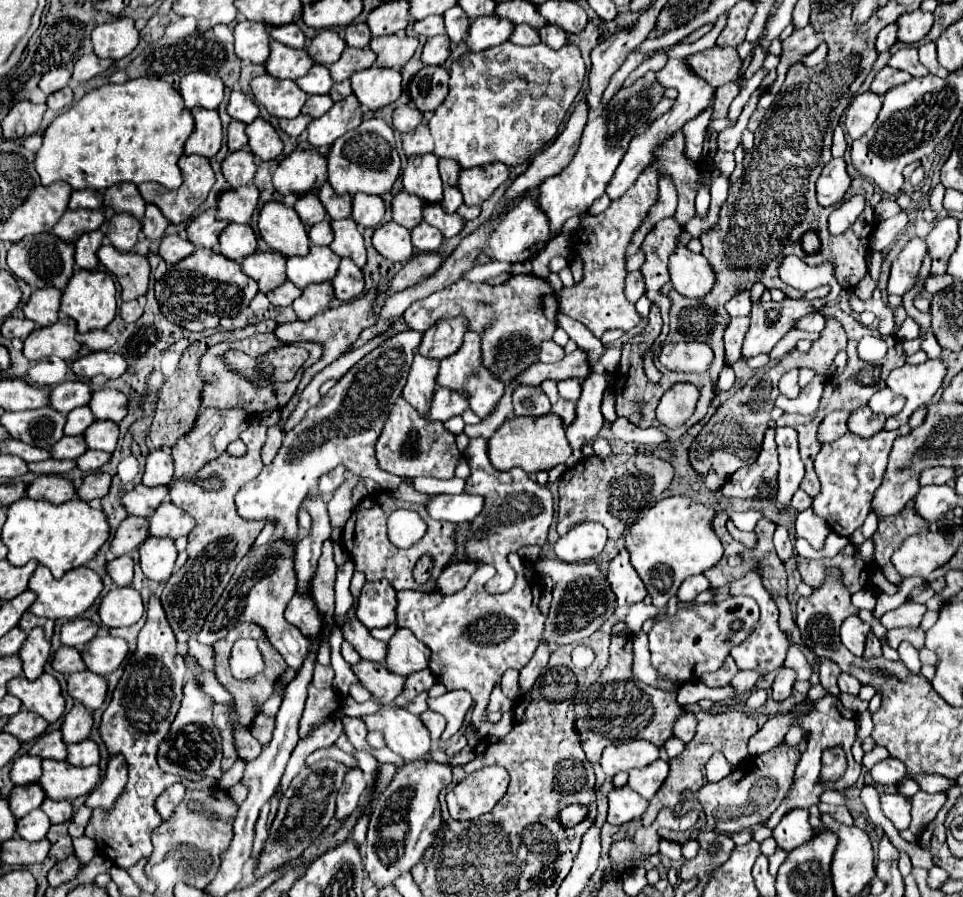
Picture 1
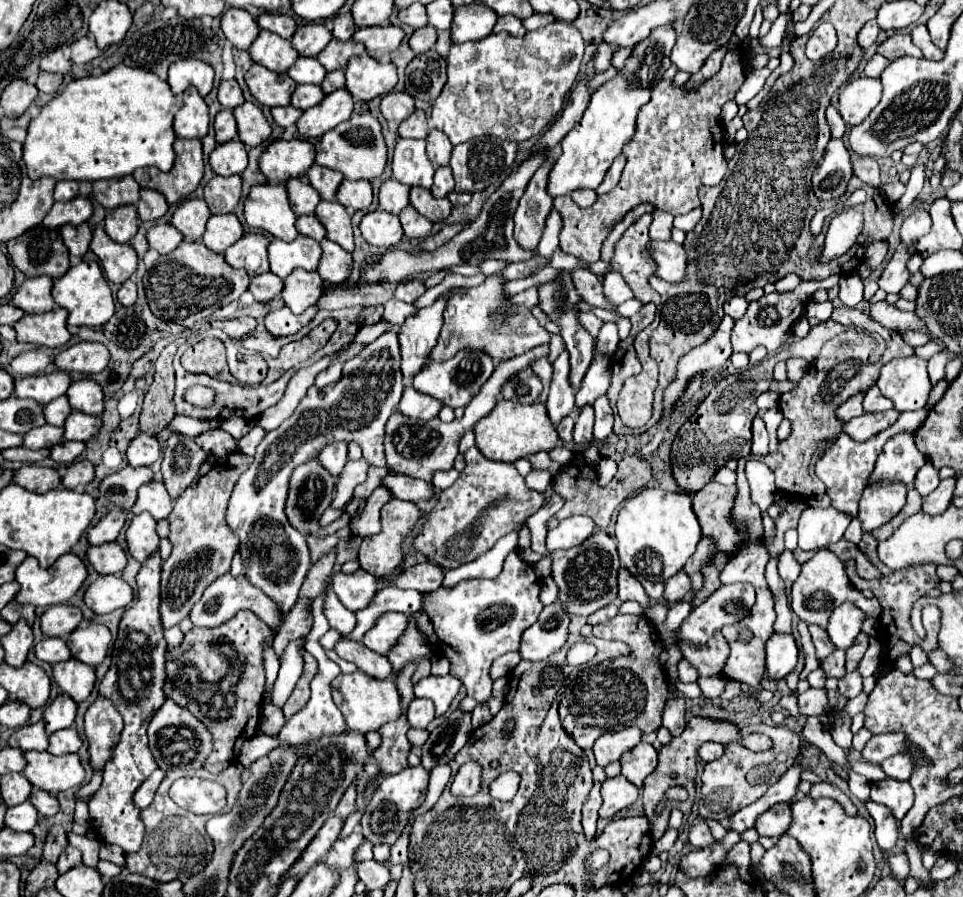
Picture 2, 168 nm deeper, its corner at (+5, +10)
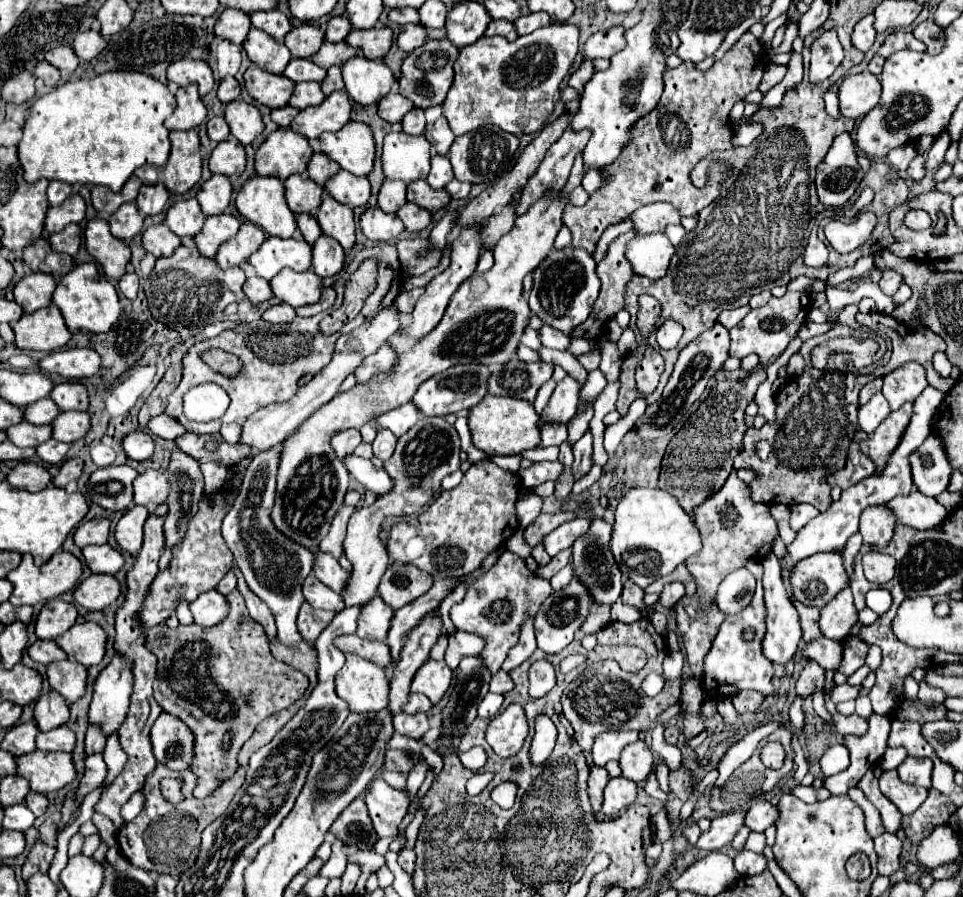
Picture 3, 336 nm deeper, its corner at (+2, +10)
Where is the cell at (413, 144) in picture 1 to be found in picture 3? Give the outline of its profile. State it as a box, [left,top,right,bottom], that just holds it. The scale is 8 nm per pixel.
[403,108,425,136]

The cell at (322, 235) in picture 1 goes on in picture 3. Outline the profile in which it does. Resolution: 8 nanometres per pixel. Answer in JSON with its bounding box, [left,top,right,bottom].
[297,214,323,244]

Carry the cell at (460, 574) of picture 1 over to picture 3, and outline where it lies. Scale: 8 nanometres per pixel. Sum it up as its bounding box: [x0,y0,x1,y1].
[379,564,433,608]

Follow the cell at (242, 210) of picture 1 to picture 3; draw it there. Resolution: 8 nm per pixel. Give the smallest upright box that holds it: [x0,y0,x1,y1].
[197,174,233,216]

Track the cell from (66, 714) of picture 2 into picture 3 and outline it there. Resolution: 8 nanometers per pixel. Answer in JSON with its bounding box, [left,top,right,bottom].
[35,690,71,730]

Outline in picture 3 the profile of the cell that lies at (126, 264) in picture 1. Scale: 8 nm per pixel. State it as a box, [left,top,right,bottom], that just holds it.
[85,218,131,280]

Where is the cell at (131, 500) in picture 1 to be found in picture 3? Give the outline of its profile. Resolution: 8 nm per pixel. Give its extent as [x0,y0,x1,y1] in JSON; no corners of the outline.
[89,466,139,510]

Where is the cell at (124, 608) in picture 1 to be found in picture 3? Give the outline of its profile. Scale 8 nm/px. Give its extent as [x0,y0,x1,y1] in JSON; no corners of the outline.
[73,574,121,610]

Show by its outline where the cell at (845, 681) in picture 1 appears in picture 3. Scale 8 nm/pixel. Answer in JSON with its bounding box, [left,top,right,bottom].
[803,640,843,672]

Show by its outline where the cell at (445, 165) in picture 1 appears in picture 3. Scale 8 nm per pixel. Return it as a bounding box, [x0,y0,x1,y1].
[427,116,455,156]

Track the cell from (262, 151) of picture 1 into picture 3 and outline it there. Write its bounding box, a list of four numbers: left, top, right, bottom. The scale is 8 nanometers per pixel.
[225,100,265,144]

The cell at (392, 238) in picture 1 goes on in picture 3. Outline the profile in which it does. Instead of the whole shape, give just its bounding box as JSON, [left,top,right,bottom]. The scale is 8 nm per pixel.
[361,208,405,242]

